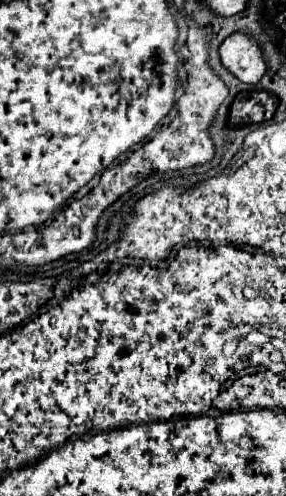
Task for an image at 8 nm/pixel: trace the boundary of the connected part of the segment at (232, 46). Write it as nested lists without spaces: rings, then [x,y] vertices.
[[[243,32],[231,34],[219,48],[221,62],[245,84],[257,84],[265,72],[267,62],[263,58],[263,50],[259,42]]]

